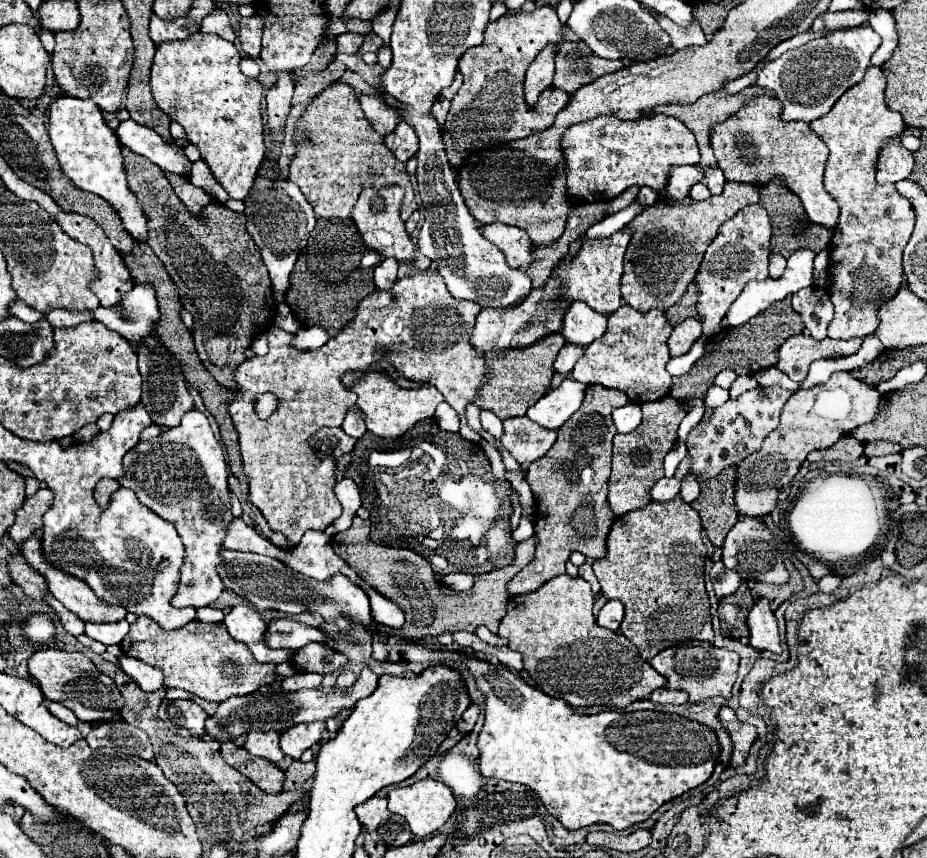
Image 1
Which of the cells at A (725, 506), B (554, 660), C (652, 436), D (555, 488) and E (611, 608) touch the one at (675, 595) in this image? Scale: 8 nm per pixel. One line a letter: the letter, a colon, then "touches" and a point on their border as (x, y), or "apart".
A: touches (698, 515)
B: touches (633, 644)
C: touches (632, 510)
D: touches (605, 541)
E: touches (623, 610)

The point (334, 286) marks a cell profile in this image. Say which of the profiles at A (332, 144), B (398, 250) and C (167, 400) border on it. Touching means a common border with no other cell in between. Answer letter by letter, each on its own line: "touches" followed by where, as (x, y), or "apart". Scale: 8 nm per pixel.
A: touches (334, 219)
B: touches (364, 240)
C: apart

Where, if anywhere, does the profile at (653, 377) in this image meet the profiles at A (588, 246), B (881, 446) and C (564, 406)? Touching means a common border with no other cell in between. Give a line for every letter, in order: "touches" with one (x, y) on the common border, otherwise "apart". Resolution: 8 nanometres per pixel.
A: touches (616, 309)
B: apart
C: touches (578, 381)

